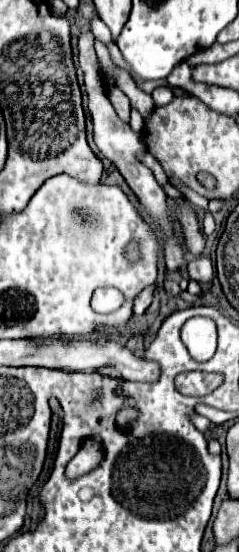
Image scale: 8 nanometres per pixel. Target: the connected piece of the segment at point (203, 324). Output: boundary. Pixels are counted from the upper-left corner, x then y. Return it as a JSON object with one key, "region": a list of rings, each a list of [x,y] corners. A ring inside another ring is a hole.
{"region":[[[193,317],[181,329],[181,339],[197,361],[209,361],[217,347],[217,325],[209,317]]]}

